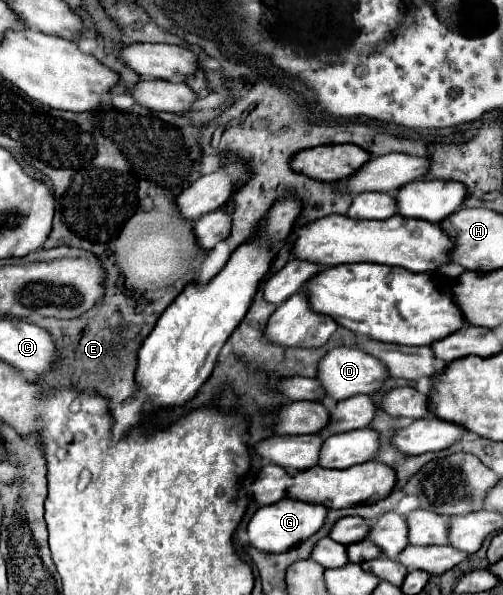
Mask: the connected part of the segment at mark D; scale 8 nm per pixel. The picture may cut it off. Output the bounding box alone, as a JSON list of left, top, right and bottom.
[317,347,387,401]

